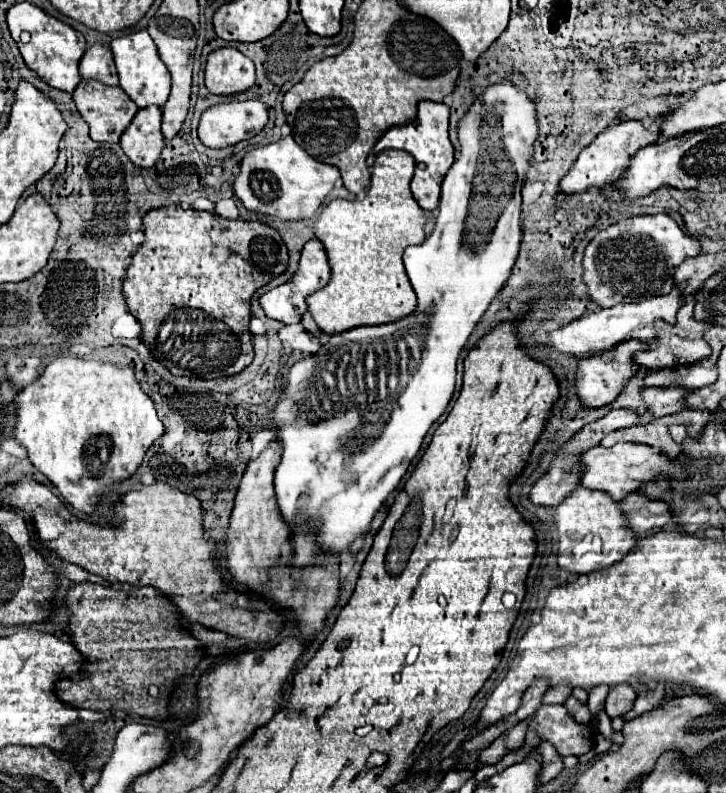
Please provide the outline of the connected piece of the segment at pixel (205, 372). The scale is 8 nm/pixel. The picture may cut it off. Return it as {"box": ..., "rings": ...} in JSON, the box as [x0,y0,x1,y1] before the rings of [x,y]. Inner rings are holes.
{"box":[124,205,288,379],"rings":[[[170,205],[152,209],[144,217],[144,243],[128,267],[124,299],[142,325],[142,341],[172,373],[198,379],[218,379],[240,373],[254,359],[248,335],[250,299],[262,287],[262,277],[278,277],[288,267],[288,249],[282,237],[260,221],[228,221],[216,213]]]}

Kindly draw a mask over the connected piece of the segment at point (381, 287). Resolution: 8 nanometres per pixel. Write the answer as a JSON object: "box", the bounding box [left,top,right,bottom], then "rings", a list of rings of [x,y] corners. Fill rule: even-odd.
{"box":[306,151,426,335],"rings":[[[382,151],[372,165],[370,187],[360,199],[334,199],[322,207],[314,231],[326,247],[332,277],[324,289],[308,295],[306,303],[324,333],[334,335],[362,325],[394,323],[416,309],[418,299],[402,265],[404,249],[426,239],[426,215],[410,193],[414,167],[416,161],[408,151]]]}

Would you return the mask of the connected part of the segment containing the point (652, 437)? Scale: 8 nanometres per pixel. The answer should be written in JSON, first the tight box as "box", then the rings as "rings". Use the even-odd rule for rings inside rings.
{"box":[602,419,682,459],"rings":[[[656,419],[656,421],[648,423],[648,425],[634,425],[630,429],[612,431],[610,435],[606,435],[602,439],[602,447],[612,447],[612,445],[616,445],[620,441],[644,443],[644,445],[650,445],[650,447],[658,447],[670,459],[676,459],[682,453],[682,447],[678,443],[674,443],[674,439],[670,437],[668,423],[670,421],[666,421],[666,419]]]}

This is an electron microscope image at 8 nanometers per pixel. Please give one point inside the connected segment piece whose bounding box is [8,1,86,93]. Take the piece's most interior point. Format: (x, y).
(53, 54)

